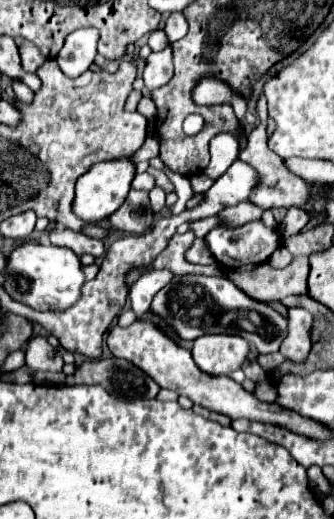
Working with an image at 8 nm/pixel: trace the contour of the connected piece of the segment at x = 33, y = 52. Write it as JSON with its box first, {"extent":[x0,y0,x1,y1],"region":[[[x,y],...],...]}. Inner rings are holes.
{"extent":[21,42,45,72],"region":[[[21,42],[21,66],[25,72],[37,72],[41,64],[45,62],[45,56],[39,52],[39,48],[33,42]]]}

